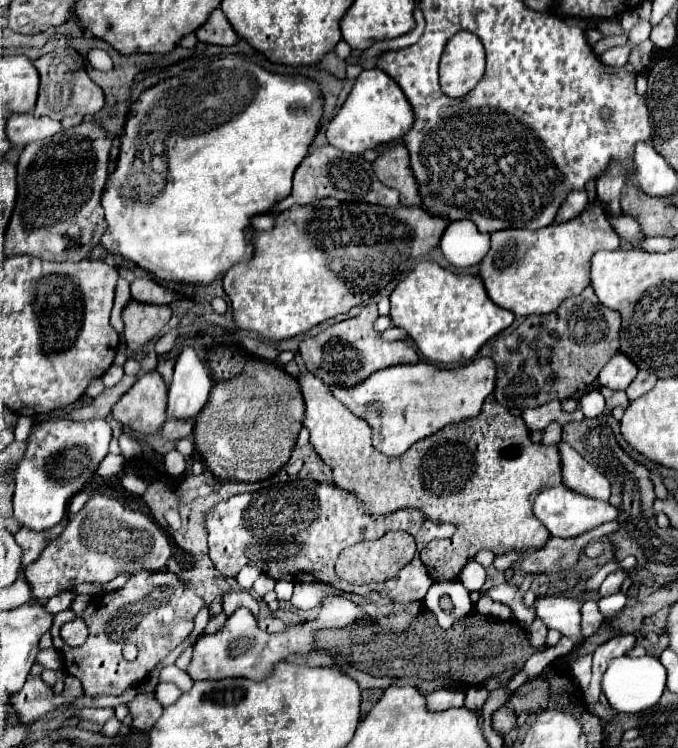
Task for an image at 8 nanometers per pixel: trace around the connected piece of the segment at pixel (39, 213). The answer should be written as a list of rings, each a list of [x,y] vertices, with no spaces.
[[[95,121],[63,129],[59,135],[29,143],[17,163],[17,203],[7,229],[5,257],[31,255],[47,261],[89,257],[105,231],[101,193],[107,181],[111,133]]]

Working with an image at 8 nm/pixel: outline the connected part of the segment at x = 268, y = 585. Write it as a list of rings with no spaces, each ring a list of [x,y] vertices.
[[[261,575],[261,577],[253,583],[253,591],[255,591],[255,595],[259,595],[259,597],[263,597],[263,595],[269,593],[269,591],[273,591],[273,587],[275,587],[275,581],[273,581],[271,577],[267,577],[267,575]]]

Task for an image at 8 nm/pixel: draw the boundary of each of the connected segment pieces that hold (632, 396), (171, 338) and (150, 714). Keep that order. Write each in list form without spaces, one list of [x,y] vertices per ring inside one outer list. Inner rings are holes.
[[[639,371],[637,377],[633,379],[633,383],[627,387],[627,397],[629,397],[629,401],[635,401],[635,399],[641,397],[643,393],[651,391],[651,387],[655,387],[655,383],[657,383],[657,377],[655,377],[653,373],[649,373],[649,371]]]
[[[171,329],[171,331],[163,333],[163,337],[159,337],[157,343],[155,343],[155,353],[159,353],[159,355],[169,353],[177,339],[179,339],[179,329]]]
[[[137,691],[137,695],[127,703],[127,707],[129,707],[129,713],[133,715],[133,727],[141,731],[149,731],[163,711],[159,701],[145,691]]]

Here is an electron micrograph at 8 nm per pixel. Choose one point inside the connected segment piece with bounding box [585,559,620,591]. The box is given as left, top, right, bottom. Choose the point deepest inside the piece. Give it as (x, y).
(593, 583)

